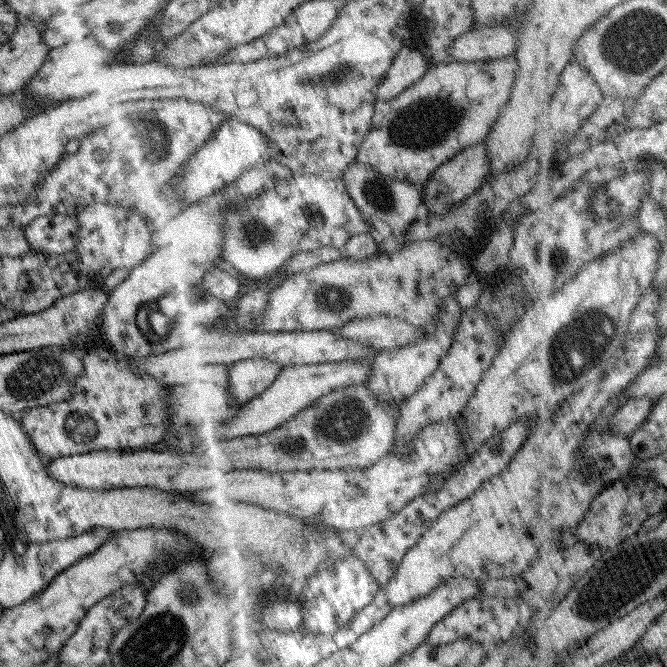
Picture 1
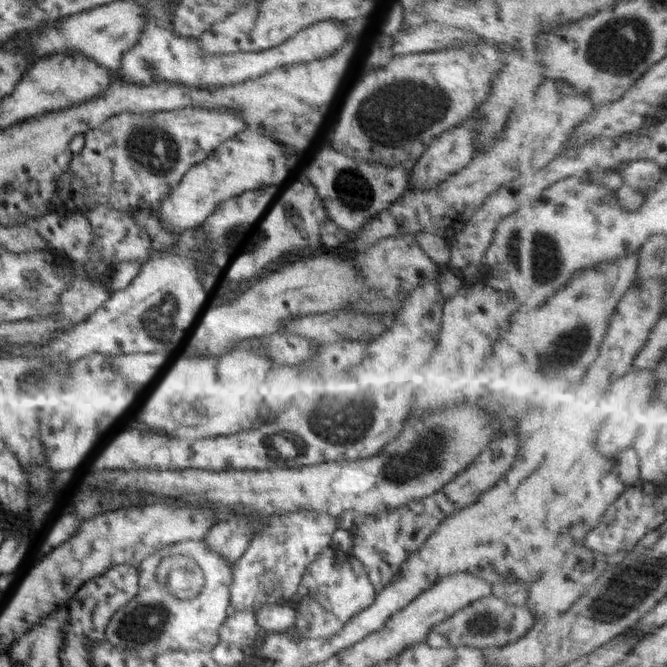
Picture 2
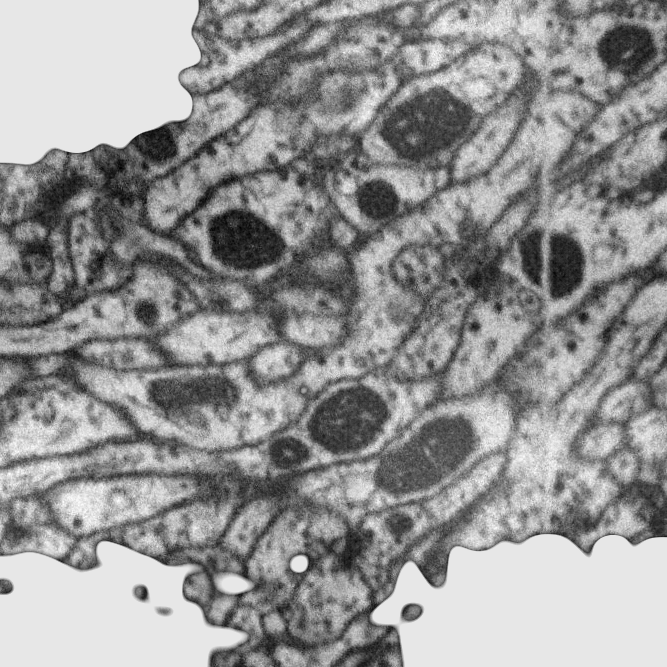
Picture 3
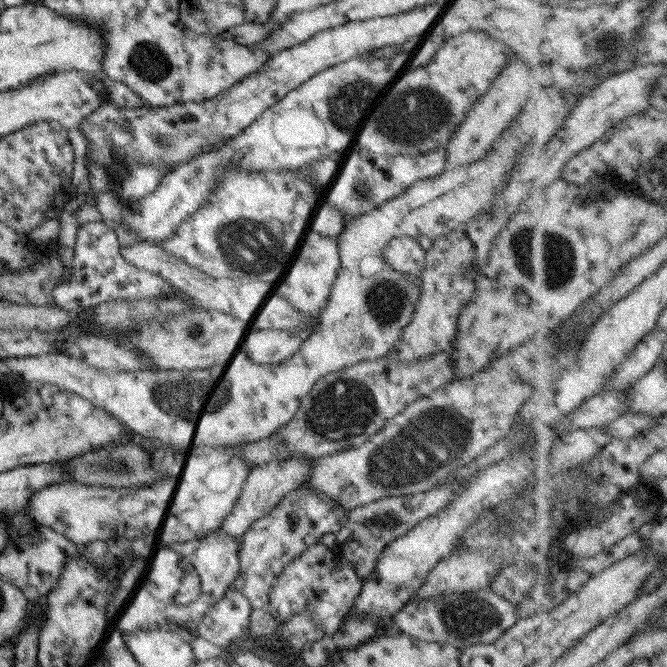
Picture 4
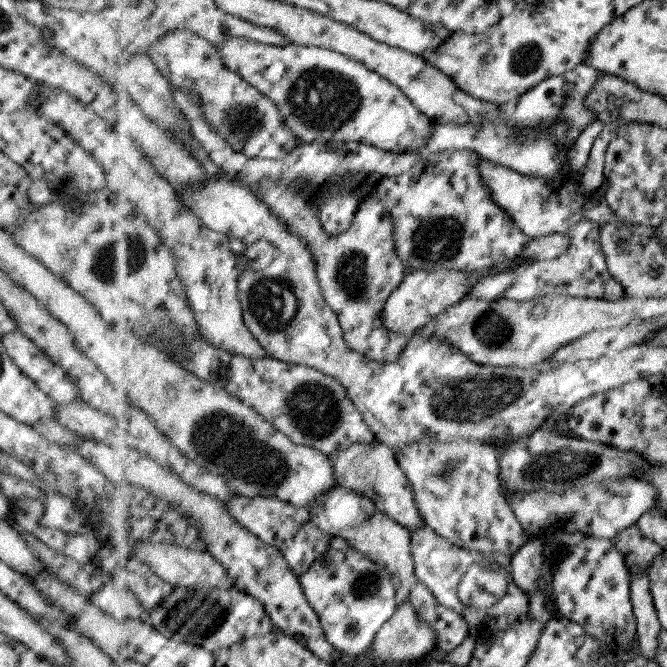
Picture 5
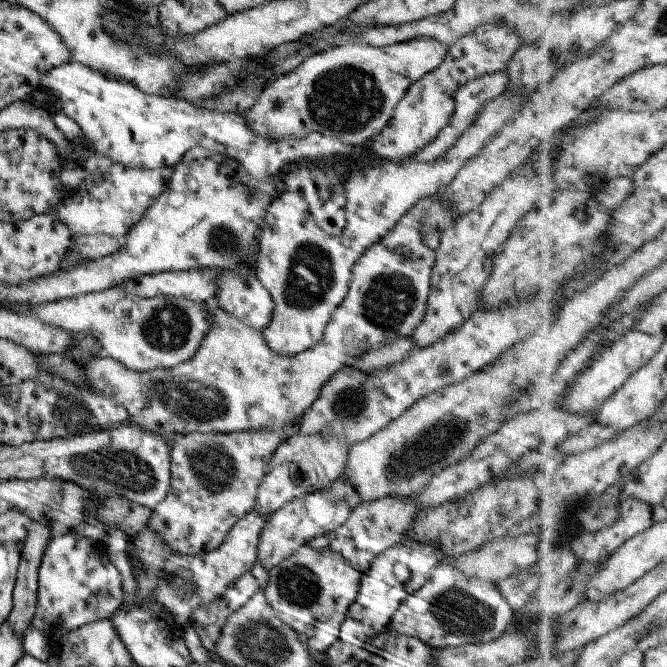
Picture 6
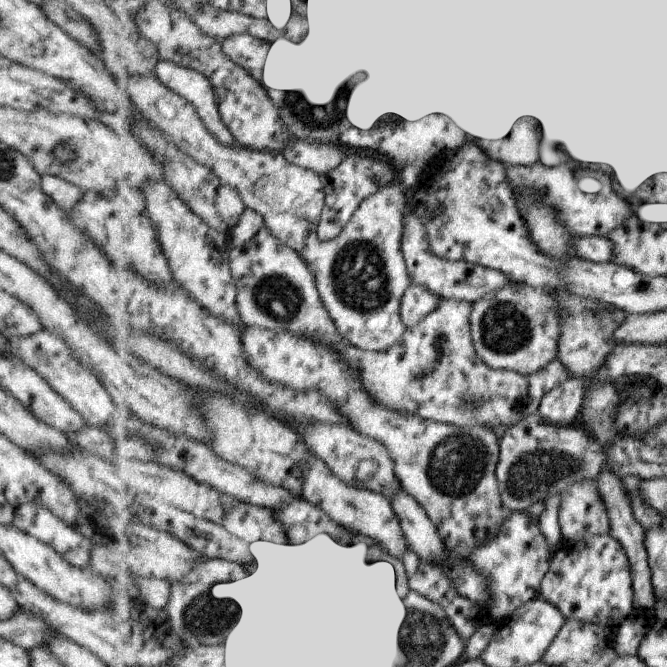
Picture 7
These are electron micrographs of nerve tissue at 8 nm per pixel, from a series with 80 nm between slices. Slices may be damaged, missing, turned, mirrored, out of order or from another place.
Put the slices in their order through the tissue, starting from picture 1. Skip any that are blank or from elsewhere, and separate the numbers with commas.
1, 2, 3, 4, 5, 6, 7

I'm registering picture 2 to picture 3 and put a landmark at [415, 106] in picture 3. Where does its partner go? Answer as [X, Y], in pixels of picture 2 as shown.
[383, 90]

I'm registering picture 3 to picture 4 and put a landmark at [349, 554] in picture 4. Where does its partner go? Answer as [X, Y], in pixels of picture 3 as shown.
[357, 558]

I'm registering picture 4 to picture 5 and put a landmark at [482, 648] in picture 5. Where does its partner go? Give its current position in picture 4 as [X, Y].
[171, 641]

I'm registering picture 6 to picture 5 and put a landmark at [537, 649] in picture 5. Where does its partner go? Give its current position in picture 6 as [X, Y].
[129, 649]

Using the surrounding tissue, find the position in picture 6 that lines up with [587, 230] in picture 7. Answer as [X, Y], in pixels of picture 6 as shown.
[79, 230]

